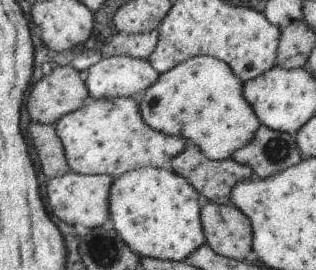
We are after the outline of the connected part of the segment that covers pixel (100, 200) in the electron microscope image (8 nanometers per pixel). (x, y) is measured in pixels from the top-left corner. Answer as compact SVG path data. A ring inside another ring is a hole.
M69 171L46 183L46 205L60 221L78 223L78 227L84 227L84 233L86 229L99 228L109 221L108 196L113 179L106 174L84 175Z

